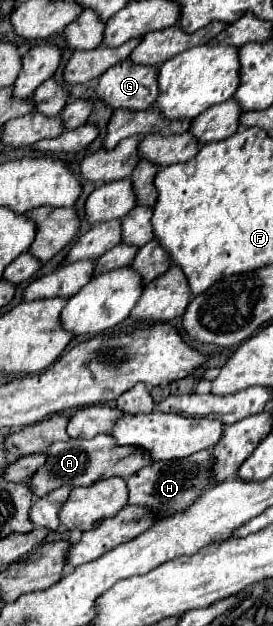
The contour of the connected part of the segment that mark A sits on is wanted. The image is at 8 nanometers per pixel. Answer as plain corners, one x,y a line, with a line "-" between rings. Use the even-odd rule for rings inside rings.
98,435
90,441
70,439
66,443
54,443
54,445
50,445
50,449
44,455
46,455
46,465
42,465
42,469
38,469
38,473
34,473
34,477
28,479
28,485
36,499
44,497
46,493
50,493
52,489
58,489
62,485
90,487
92,483
110,479
110,477
128,479
138,469
150,465
150,457
146,455
146,451
140,451
134,447
116,447
112,435

